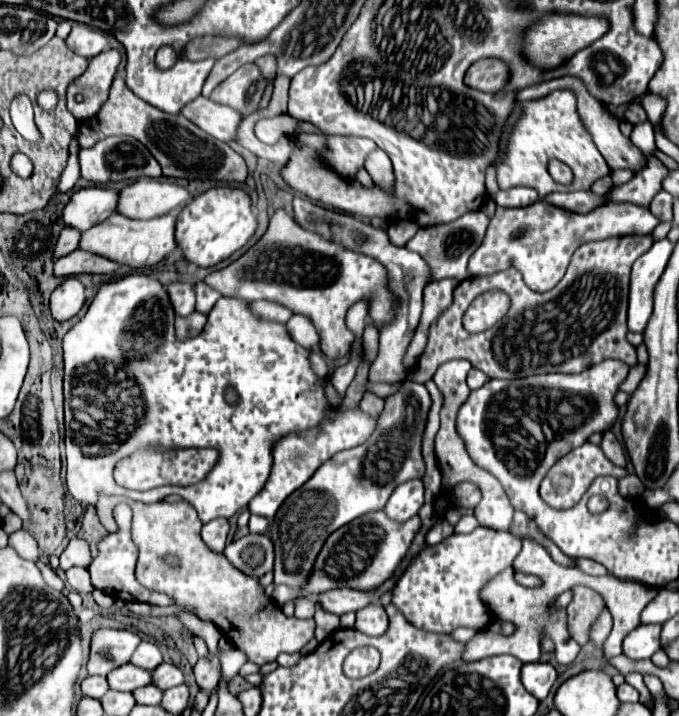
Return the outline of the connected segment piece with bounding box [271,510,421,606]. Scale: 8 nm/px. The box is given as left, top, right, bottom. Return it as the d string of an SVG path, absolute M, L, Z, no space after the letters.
M385 510L369 512L361 518L355 518L353 522L341 526L327 538L325 546L321 548L317 556L313 576L309 578L303 590L297 592L287 586L277 586L271 598L277 606L283 606L287 600L295 598L295 594L313 596L313 594L327 592L333 588L343 588L343 586L353 588L353 590L375 590L385 580L389 580L393 572L397 570L397 566L403 562L413 542L413 536L419 532L419 528L421 528L419 516L409 518L409 522L393 522L391 518L387 518Z

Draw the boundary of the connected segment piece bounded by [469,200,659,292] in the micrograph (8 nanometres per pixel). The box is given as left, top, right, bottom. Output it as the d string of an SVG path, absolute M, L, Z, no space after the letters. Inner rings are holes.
M545 200L533 202L525 208L497 206L483 244L469 260L469 274L471 278L489 276L515 266L523 274L523 280L531 290L547 292L563 278L573 252L581 244L591 240L605 240L611 236L649 234L657 224L659 220L649 212L649 208L641 208L635 204L605 202L589 214L575 214Z

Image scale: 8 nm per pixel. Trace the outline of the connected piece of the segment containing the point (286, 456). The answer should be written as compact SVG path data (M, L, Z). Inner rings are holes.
M349 410L349 412L331 412L331 418L325 420L323 424L301 432L301 434L291 434L285 436L283 440L279 440L273 446L273 458L275 458L275 466L271 470L271 476L267 480L267 484L263 486L263 490L249 502L249 510L251 514L261 514L267 518L273 518L275 512L279 510L279 506L283 504L283 500L297 490L299 486L303 486L313 472L325 462L329 460L333 454L351 448L351 446L359 446L367 440L367 436L375 430L377 420L371 416L365 416L361 410ZM297 470L297 474L295 474Z

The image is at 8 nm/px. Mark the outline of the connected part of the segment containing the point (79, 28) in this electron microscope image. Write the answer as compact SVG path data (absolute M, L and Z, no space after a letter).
M73 22L73 28L71 28L69 36L67 36L67 46L75 54L89 60L89 58L101 54L103 50L107 50L109 42L107 42L107 36L99 28Z

